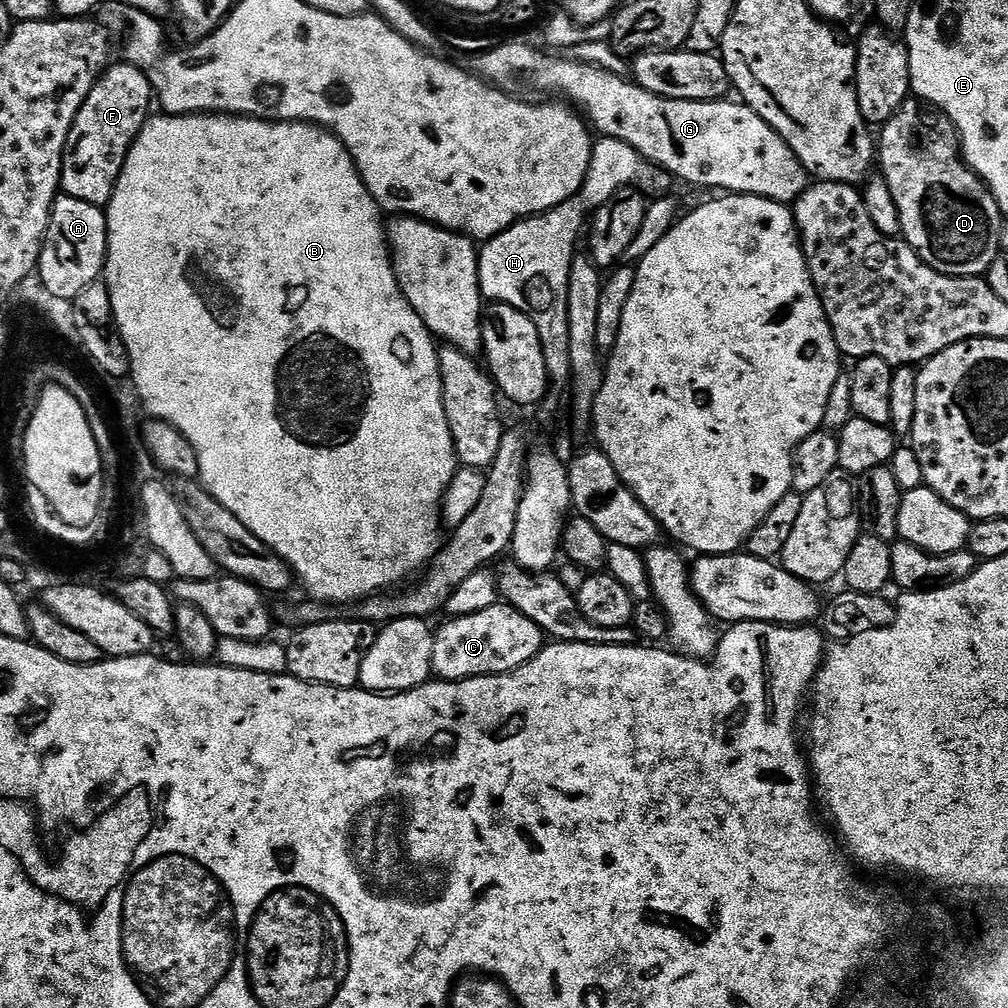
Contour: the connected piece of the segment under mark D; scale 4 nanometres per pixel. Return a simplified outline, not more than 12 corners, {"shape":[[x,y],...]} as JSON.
{"shape":[[910,98],[878,132],[903,239],[983,277],[1005,217],[952,119]]}

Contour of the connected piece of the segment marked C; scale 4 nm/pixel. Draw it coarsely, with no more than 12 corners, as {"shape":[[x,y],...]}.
{"shape":[[507,602],[445,619],[432,676],[500,676],[546,634]]}

